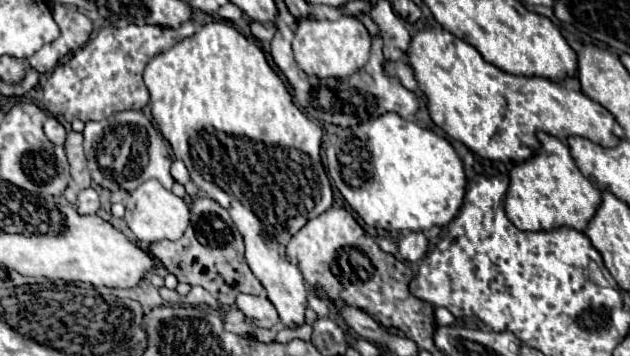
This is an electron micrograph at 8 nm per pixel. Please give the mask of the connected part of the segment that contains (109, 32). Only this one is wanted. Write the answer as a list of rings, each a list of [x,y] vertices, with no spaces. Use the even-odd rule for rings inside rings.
[[[185,21],[183,25],[179,25],[177,29],[171,27],[161,27],[161,25],[127,25],[123,29],[119,27],[103,27],[95,39],[91,39],[89,43],[85,43],[81,49],[77,49],[77,53],[73,53],[65,63],[57,65],[55,71],[49,75],[45,87],[43,87],[43,105],[45,109],[53,115],[59,117],[59,113],[65,117],[65,121],[73,123],[75,119],[81,119],[83,123],[87,121],[99,121],[105,119],[117,111],[125,111],[125,109],[143,109],[149,103],[149,91],[143,83],[143,67],[147,63],[147,59],[151,59],[153,55],[171,49],[177,41],[189,37],[195,33],[195,21]]]

